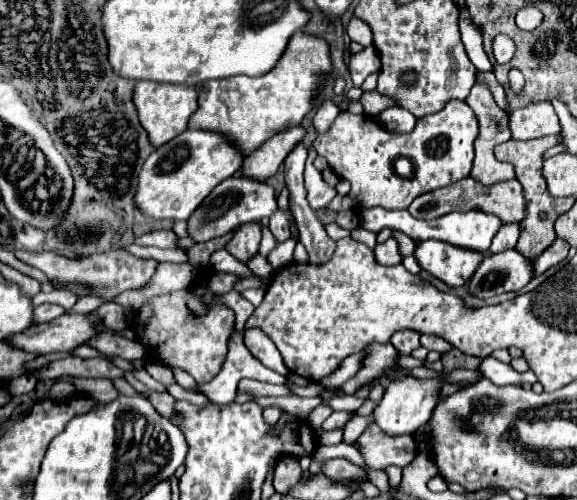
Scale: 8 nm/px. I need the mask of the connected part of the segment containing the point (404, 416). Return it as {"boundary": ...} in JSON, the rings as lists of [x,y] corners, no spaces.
{"boundary":[[[402,378],[402,380],[392,380],[384,392],[384,398],[374,410],[374,422],[390,436],[400,436],[400,434],[414,434],[422,424],[426,424],[432,416],[432,410],[438,400],[438,392],[442,388],[440,378]]]}

